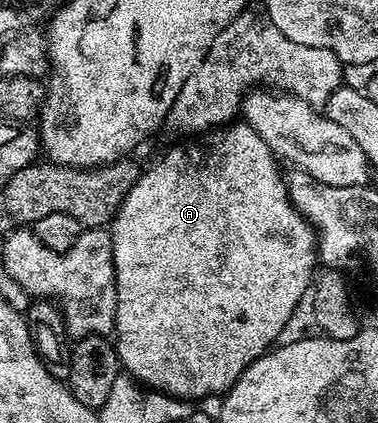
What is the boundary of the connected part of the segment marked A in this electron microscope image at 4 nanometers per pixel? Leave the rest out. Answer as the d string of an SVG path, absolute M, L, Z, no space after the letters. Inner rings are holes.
M245 120L235 121L221 132L207 133L202 141L206 142L200 143L199 146L174 146L151 170L145 169L139 175L136 184L132 184L132 188L124 196L108 226L118 297L112 343L117 351L121 369L135 382L183 400L206 398L209 394L222 396L231 390L239 376L279 341L277 338L281 336L282 329L289 324L294 309L301 302L303 305L316 277L316 231L306 221L306 217L290 203L284 170L281 170L283 167L268 148L268 144L260 140L258 133Z

